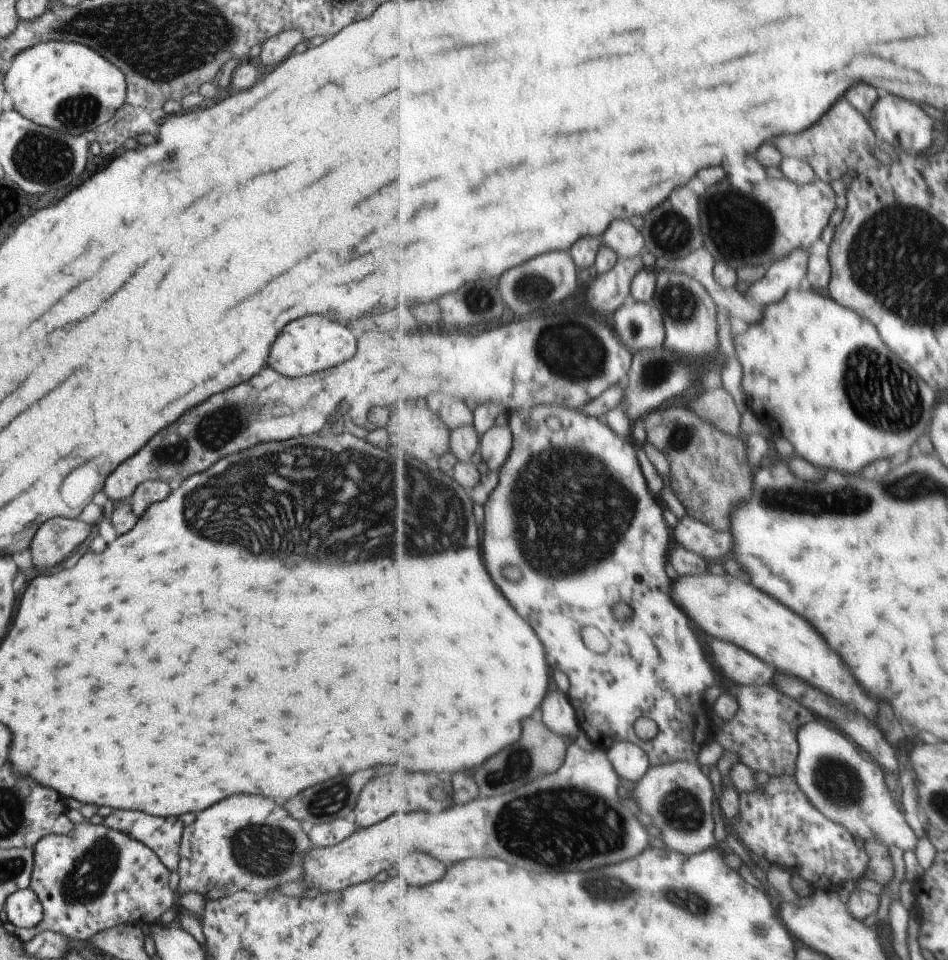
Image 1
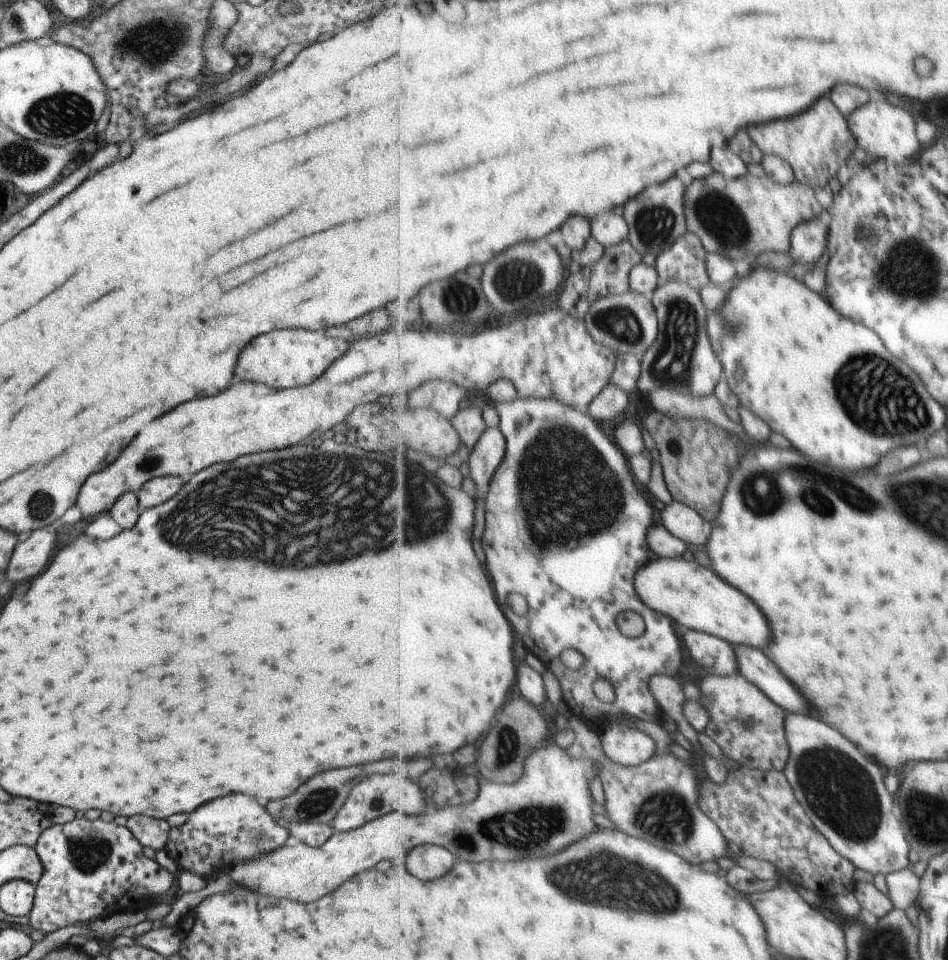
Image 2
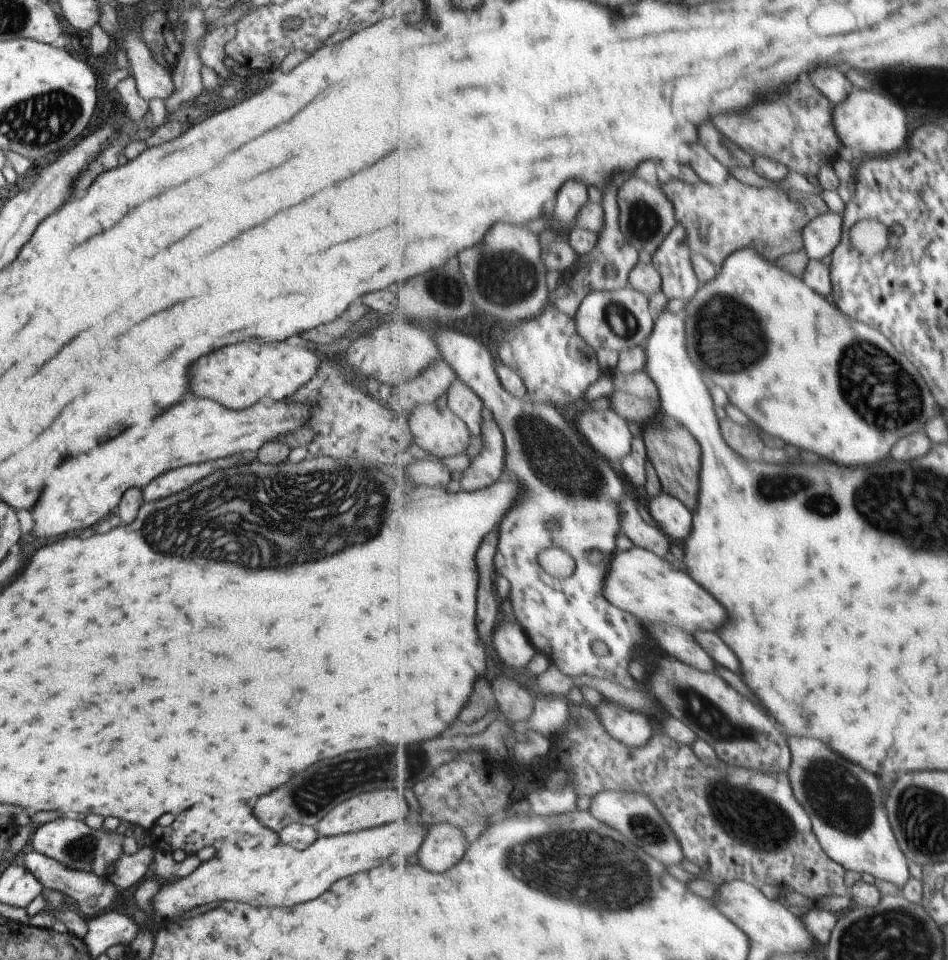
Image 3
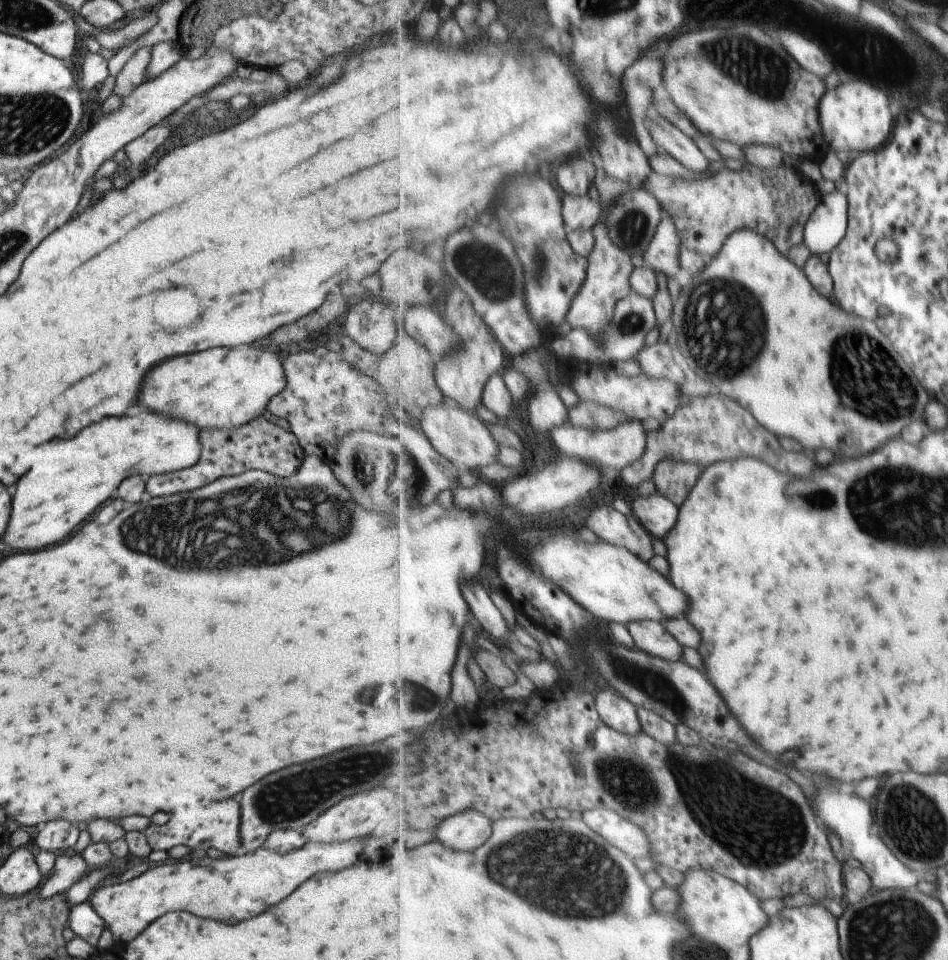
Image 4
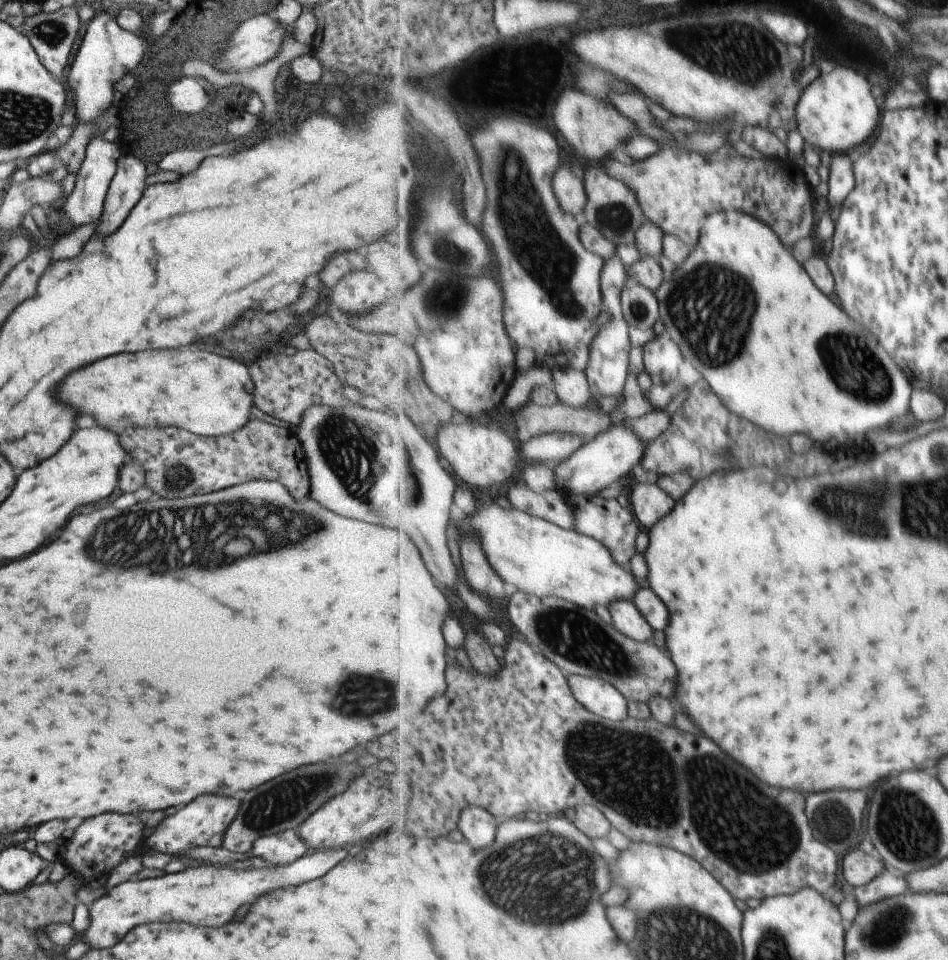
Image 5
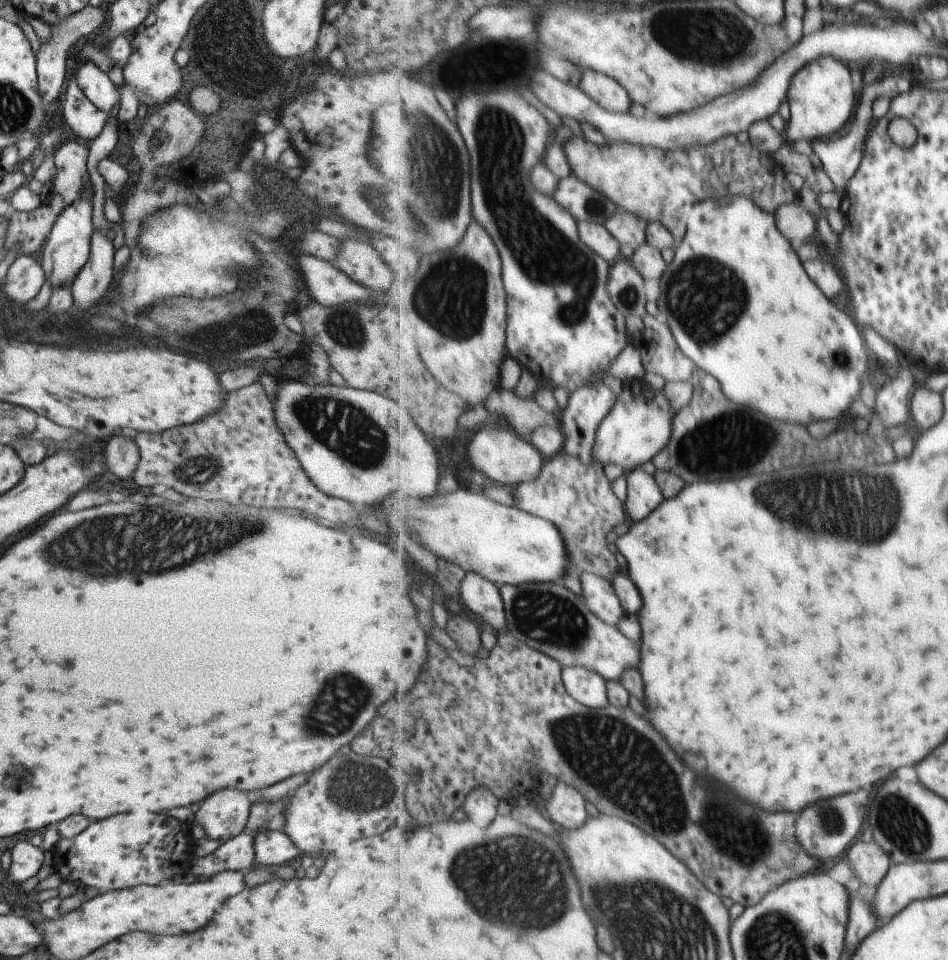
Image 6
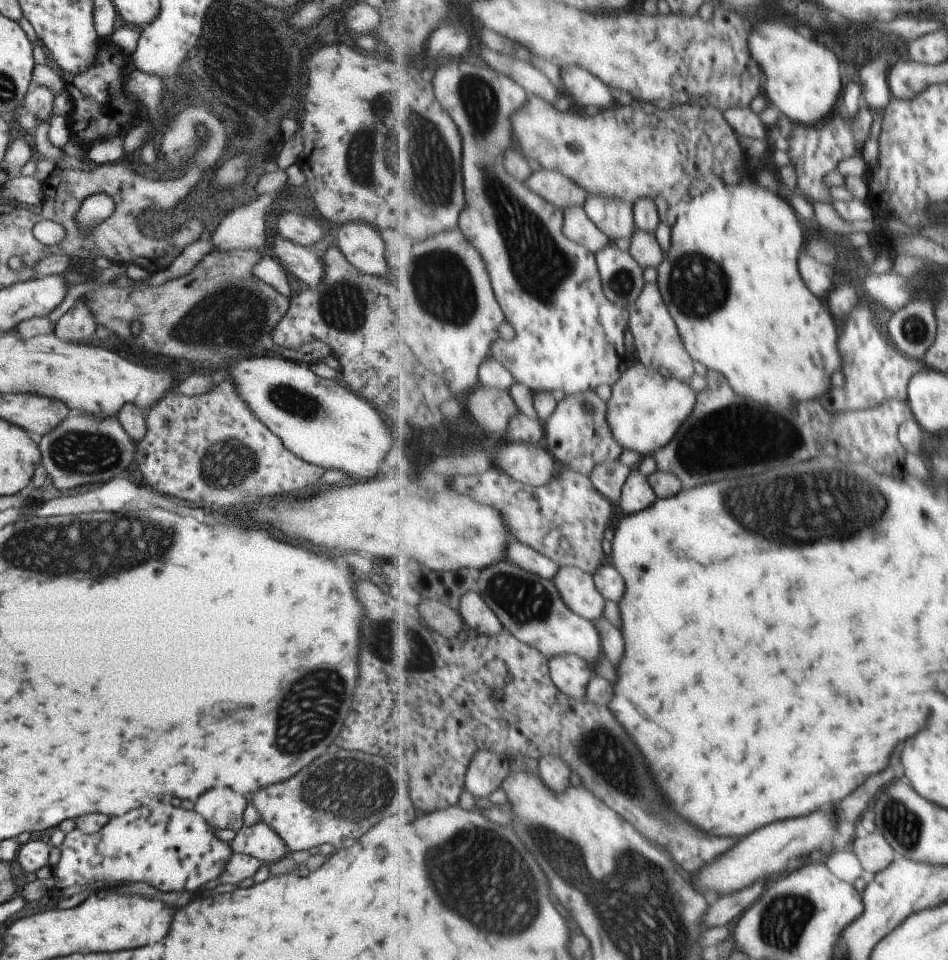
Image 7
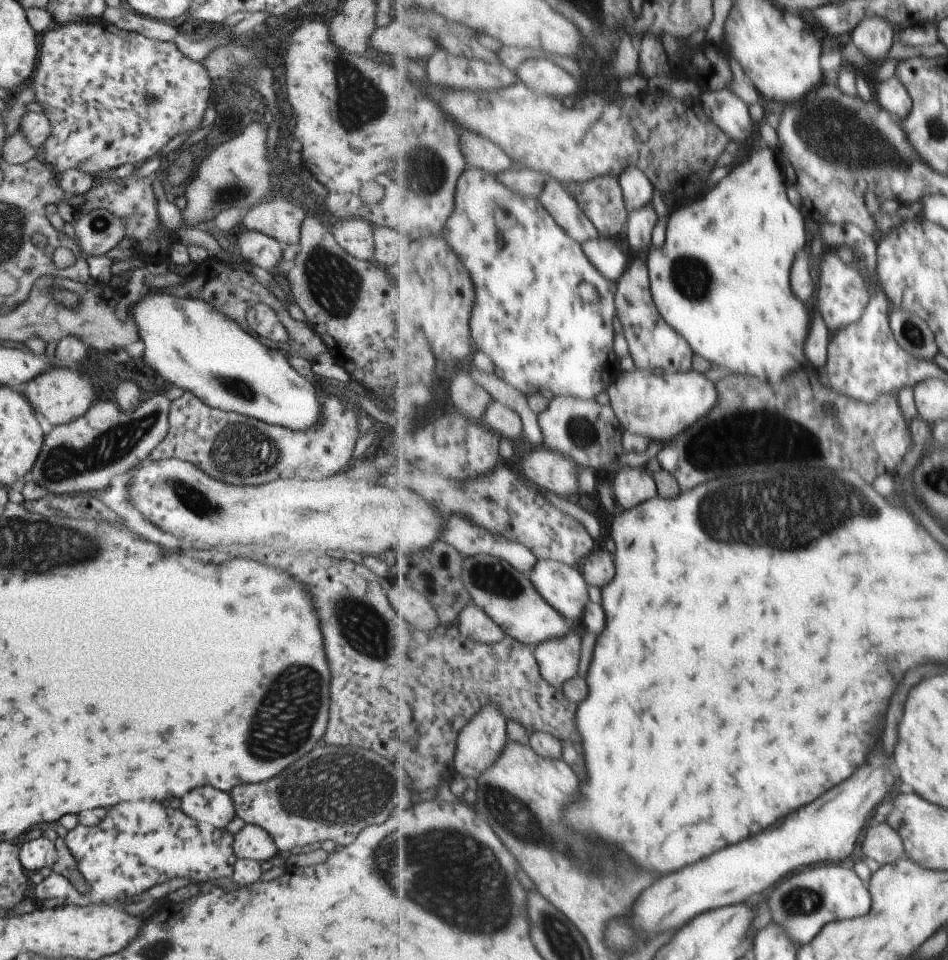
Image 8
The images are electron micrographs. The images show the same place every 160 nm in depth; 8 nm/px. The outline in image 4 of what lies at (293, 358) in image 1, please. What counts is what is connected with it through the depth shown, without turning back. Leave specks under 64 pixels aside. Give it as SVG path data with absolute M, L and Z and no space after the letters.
M235 346L209 348L179 358L173 356L169 362L163 360L155 364L153 380L151 374L147 374L141 384L137 406L149 408L161 416L175 416L199 430L230 431L261 415L267 401L284 387L284 374L282 359L275 354L249 346Z

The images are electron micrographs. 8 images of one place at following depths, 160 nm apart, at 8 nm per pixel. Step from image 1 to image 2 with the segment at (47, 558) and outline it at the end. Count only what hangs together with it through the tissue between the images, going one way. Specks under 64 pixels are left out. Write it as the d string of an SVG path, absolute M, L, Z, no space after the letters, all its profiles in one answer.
M39 528L27 540L19 542L7 564L5 584L33 578L47 564L47 558L53 552L51 544L53 544L51 528Z

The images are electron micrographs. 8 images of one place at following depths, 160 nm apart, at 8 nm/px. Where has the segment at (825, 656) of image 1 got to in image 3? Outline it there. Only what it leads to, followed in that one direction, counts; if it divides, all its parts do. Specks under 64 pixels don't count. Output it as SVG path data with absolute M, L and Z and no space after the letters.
M630 547L627 550L618 550L618 554L610 560L611 576L607 576L607 600L615 604L617 608L635 615L642 624L649 626L667 625L669 627L683 628L687 632L697 632L697 630L715 630L723 624L725 620L725 608L709 594L705 592L691 576L687 576L681 567L677 569L675 564L669 564L663 557L654 552L640 547Z

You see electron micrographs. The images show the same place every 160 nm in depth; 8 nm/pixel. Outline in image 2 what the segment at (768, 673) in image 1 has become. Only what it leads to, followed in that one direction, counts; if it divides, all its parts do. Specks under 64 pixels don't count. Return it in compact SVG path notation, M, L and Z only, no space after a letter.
M687 630L683 640L685 640L685 646L689 648L691 658L707 672L725 676L725 672L733 674L739 670L735 650L725 640L719 640L711 634L695 632L695 630Z

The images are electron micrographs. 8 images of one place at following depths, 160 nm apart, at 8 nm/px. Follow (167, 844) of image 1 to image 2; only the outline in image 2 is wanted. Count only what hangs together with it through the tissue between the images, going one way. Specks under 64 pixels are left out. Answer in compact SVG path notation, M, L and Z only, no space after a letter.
M133 816L127 820L125 826L140 846L147 846L147 848L153 848L156 851L163 849L167 843L169 826L165 820Z

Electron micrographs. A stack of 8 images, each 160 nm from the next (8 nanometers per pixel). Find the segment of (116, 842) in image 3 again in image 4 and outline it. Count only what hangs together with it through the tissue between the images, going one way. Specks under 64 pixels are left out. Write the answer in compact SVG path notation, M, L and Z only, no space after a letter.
M51 820L42 824L42 828L33 838L33 844L41 851L49 851L57 855L75 844L77 834L78 831L73 824L63 822L63 820Z

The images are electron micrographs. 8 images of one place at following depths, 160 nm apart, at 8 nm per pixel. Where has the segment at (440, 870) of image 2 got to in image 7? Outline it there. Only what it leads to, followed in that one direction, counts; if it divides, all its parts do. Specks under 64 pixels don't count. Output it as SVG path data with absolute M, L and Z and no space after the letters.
M491 750L477 752L466 774L466 790L475 799L488 798L509 777L509 766L507 759L503 760L503 756Z

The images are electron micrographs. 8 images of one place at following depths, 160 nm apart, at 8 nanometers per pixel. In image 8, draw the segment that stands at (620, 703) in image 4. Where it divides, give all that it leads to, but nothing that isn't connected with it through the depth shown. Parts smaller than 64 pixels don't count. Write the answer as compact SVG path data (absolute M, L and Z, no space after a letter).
M576 623L569 636L563 636L559 640L549 640L535 647L535 657L543 678L557 689L564 689L567 682L577 678L582 628L582 625Z

